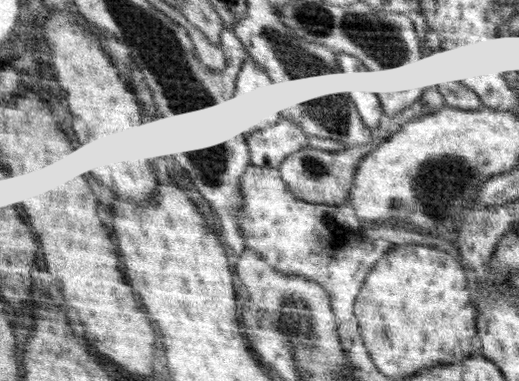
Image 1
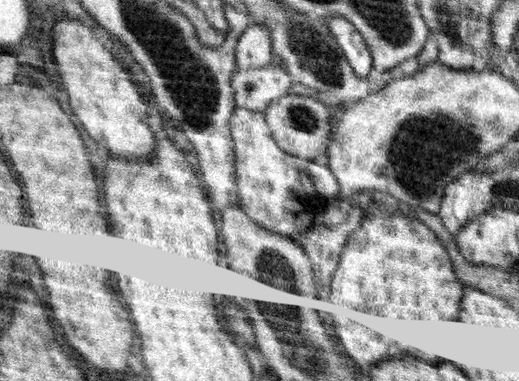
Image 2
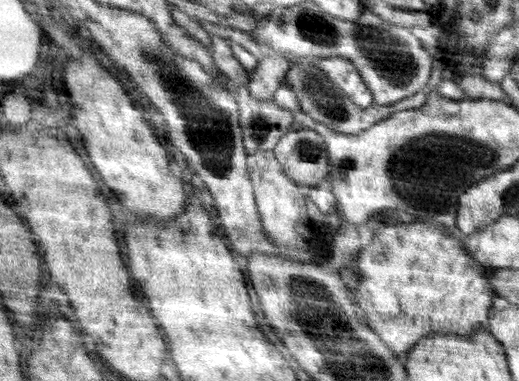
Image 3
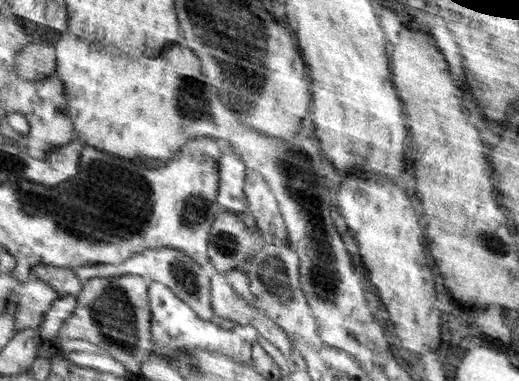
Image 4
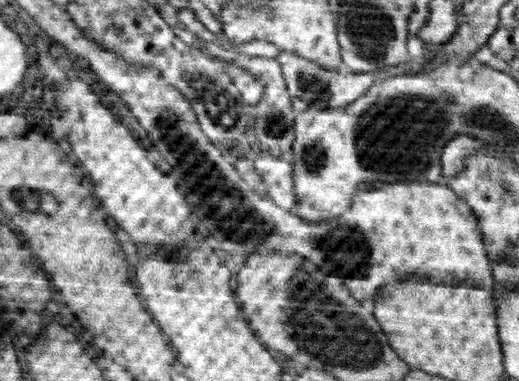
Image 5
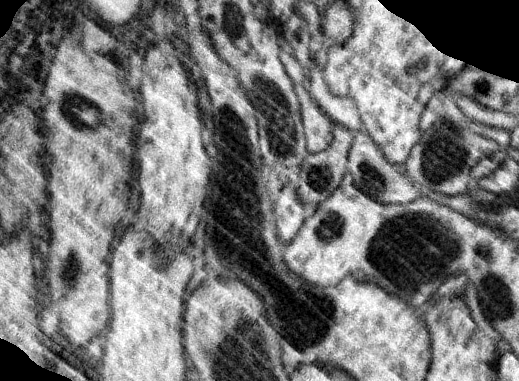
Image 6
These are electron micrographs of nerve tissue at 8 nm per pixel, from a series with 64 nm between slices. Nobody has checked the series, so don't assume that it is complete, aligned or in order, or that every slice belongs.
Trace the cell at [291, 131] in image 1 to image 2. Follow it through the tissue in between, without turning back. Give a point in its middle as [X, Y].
[253, 90]

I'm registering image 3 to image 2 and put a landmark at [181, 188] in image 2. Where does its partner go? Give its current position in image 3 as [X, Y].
[200, 228]

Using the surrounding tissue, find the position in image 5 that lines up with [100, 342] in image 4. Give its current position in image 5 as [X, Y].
[374, 0]

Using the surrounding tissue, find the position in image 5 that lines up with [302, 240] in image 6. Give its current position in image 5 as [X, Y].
[295, 189]

